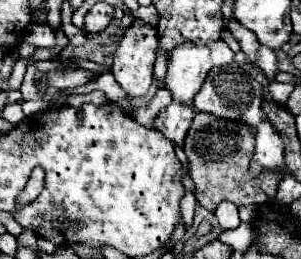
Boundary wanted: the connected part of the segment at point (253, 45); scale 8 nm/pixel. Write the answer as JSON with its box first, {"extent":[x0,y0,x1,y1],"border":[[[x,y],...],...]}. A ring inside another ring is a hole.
{"extent":[225,18,259,64],"border":[[[225,18],[225,26],[233,32],[233,36],[237,38],[237,42],[241,44],[241,50],[249,56],[249,60],[251,60],[251,64],[255,64],[255,56],[257,56],[257,50],[259,50],[259,42],[257,42],[257,38],[255,38],[255,34],[251,34],[251,30],[247,30],[247,28],[243,28],[239,22],[235,22],[235,20],[227,20]]]}

